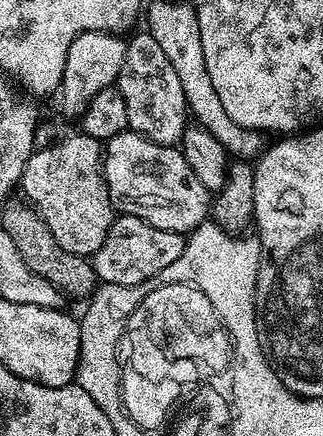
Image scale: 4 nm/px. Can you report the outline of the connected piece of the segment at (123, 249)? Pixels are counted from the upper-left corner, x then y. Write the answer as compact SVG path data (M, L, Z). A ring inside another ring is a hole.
M120 214L114 218L102 247L93 254L91 264L102 284L137 286L175 263L184 246L185 237L180 233L153 227L138 216Z

